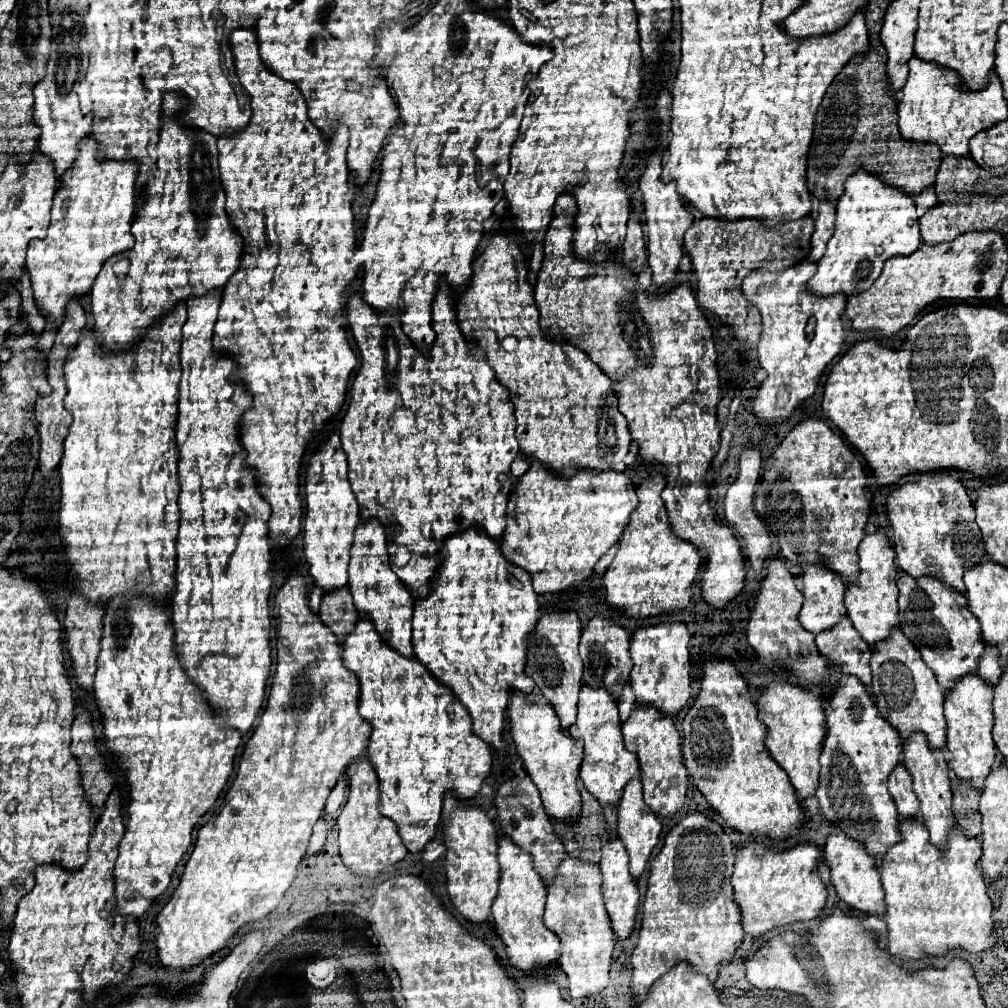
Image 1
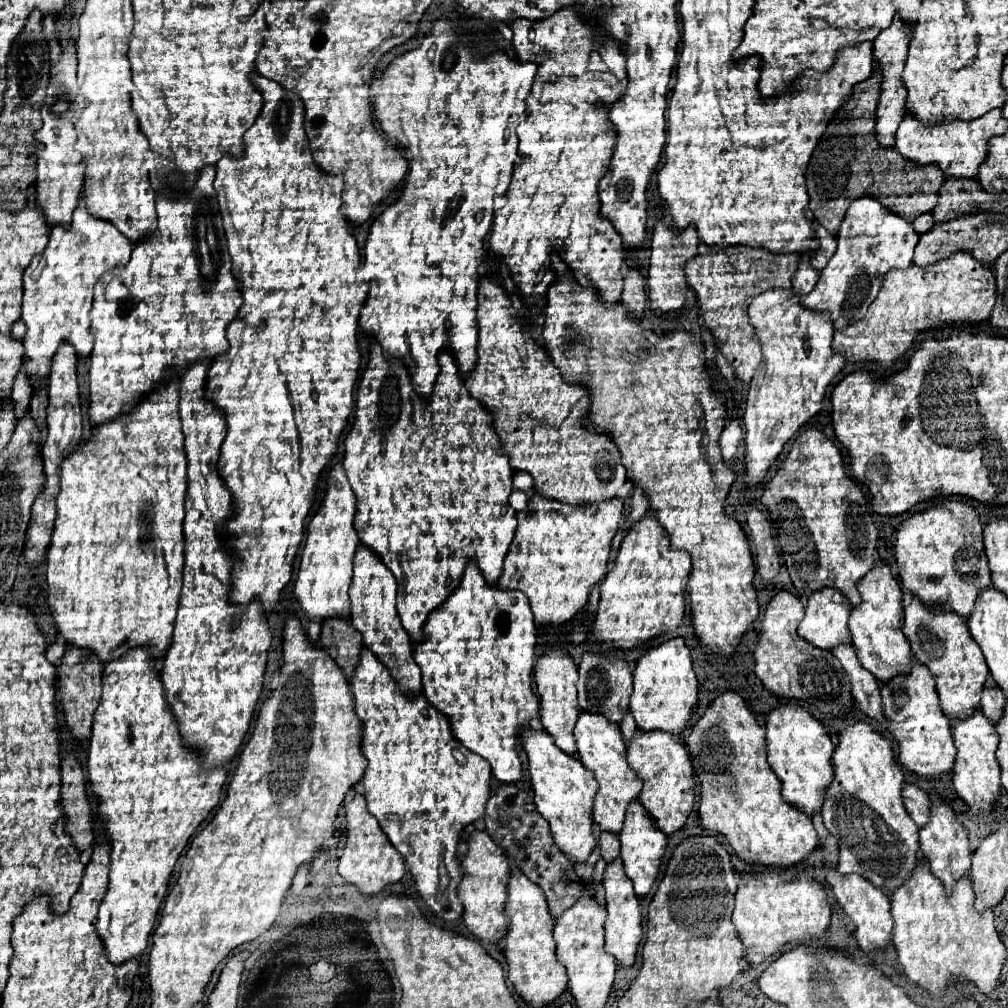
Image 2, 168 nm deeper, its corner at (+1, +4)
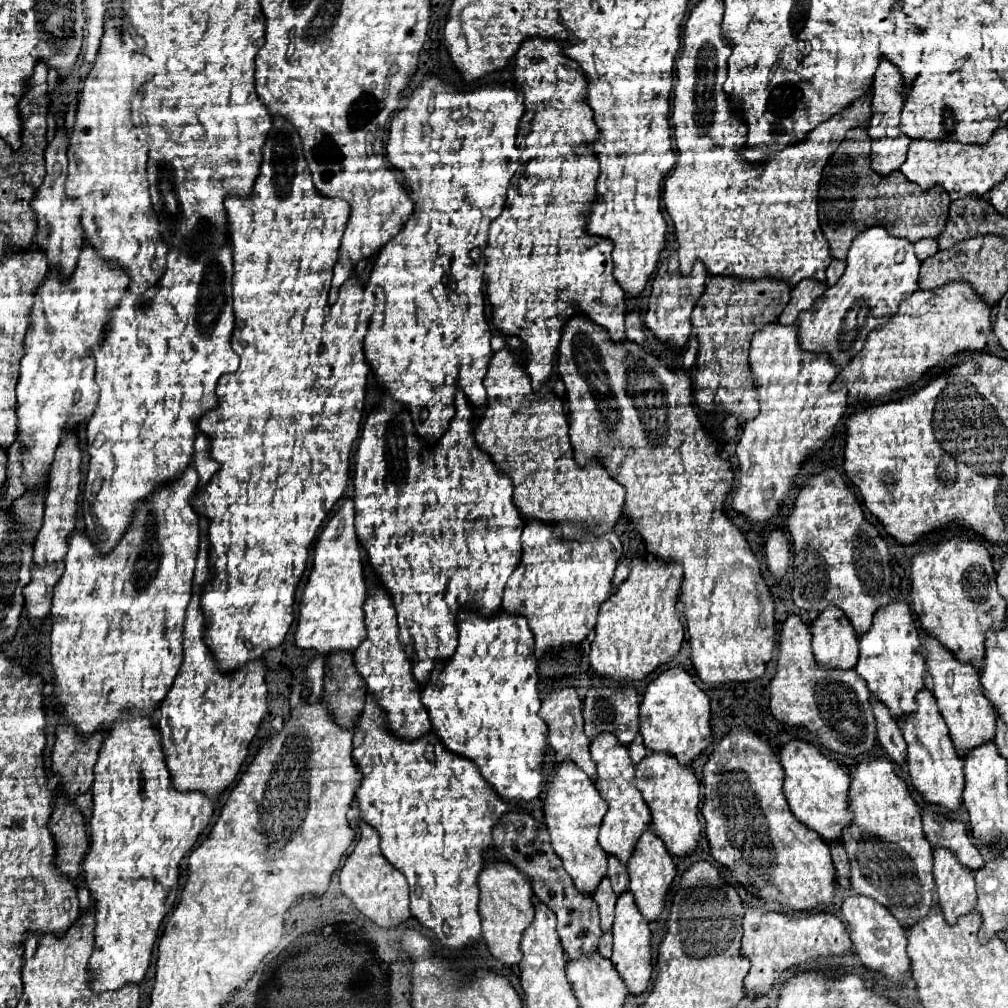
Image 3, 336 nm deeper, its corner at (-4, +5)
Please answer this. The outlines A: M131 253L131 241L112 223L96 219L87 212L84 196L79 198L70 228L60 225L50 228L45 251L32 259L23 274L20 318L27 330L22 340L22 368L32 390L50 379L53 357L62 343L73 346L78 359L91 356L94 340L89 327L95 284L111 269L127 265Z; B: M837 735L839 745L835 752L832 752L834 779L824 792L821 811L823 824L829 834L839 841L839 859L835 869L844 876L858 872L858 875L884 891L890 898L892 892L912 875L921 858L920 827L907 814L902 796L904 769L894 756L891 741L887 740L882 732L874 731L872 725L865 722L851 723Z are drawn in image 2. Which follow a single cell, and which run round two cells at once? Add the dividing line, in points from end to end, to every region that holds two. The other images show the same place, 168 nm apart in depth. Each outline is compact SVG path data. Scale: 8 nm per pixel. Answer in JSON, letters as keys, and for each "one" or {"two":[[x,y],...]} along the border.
{"A":"one","B":"one"}

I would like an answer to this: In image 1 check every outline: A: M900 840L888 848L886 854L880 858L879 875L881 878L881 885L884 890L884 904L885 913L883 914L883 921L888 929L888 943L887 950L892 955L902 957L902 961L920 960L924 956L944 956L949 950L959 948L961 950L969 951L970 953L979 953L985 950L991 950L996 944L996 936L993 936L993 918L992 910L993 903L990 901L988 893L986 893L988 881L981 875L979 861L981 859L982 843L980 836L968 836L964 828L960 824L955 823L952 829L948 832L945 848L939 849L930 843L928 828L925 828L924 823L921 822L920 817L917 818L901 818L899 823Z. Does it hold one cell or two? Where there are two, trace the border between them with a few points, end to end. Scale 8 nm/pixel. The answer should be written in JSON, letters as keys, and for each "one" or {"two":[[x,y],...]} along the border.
{"A":"one"}

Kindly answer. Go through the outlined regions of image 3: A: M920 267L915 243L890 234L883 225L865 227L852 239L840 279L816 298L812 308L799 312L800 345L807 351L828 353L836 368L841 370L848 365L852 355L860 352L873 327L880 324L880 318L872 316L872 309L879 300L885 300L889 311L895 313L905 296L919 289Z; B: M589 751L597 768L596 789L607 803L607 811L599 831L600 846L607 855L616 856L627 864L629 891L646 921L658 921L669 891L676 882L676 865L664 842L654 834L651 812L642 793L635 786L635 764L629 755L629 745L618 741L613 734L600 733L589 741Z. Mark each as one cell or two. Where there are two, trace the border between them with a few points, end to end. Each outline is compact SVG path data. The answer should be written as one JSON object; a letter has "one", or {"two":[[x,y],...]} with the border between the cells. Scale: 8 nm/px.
{"A":"one","B":{"two":[[650,825],[637,838],[627,863]]}}

